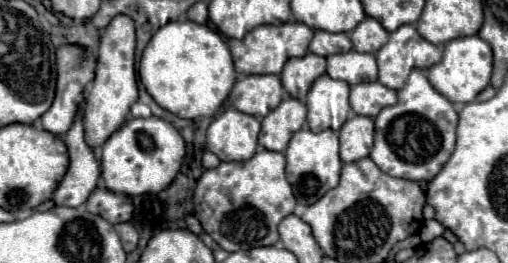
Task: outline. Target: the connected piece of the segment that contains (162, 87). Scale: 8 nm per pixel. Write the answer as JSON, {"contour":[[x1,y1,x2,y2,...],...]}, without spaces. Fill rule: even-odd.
{"contour":[[188,19,170,21,154,33,142,53,138,73,152,99,182,119,212,117,236,81,232,55,220,33]]}

